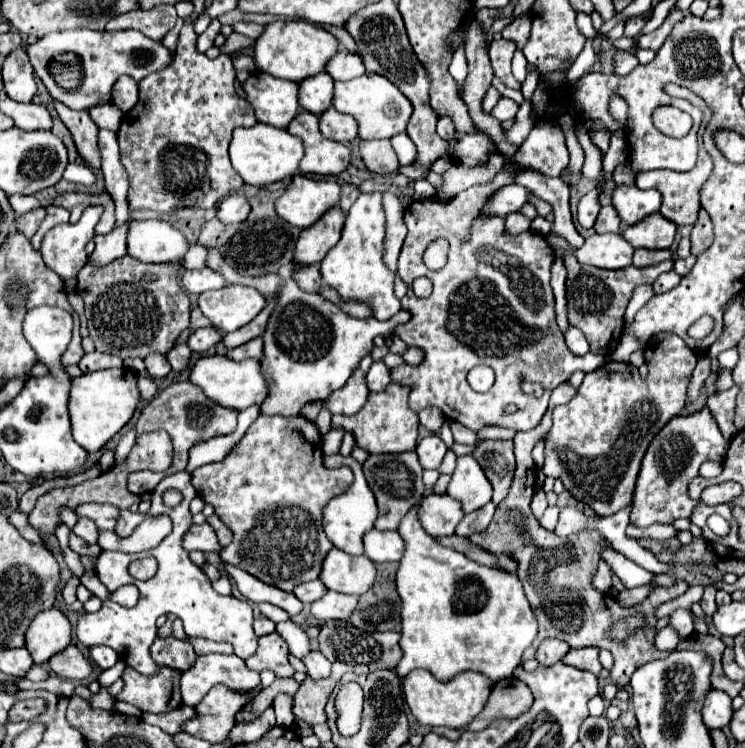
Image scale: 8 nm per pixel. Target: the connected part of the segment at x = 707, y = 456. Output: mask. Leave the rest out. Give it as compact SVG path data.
M707 406L693 416L671 418L653 438L643 456L633 492L631 522L635 526L651 526L653 522L671 524L675 518L689 518L691 510L695 508L695 500L691 500L687 494L689 482L699 474L699 466L705 460L723 462L727 448L729 442L721 436Z

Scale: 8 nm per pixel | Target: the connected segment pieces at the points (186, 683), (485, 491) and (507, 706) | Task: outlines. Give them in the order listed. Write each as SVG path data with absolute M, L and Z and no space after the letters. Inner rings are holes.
M207 654L199 656L195 666L181 674L179 685L182 703L195 706L215 684L225 684L233 690L249 692L249 688L255 688L259 682L259 674L249 670L245 660L239 656Z
M459 456L457 468L447 486L447 494L461 502L463 512L479 510L491 500L491 484L473 456Z
M505 678L493 686L485 708L465 726L465 730L477 732L495 718L519 716L521 712L529 710L529 704L533 704L533 694L529 692L527 684L517 678Z

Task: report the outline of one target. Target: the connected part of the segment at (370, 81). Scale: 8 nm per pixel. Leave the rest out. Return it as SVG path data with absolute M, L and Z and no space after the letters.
M365 74L347 82L335 82L333 88L333 106L343 112L351 114L359 124L359 138L361 140L379 140L379 138L391 138L405 130L407 120L413 112L411 102L397 90L395 84L391 84L381 74Z

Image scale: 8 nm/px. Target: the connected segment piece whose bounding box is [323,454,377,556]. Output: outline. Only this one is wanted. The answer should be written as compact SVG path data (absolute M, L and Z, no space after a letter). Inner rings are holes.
M325 456L323 458L325 468L341 468L347 466L353 470L355 480L351 484L351 488L347 492L343 492L341 496L335 496L327 502L327 506L323 508L323 530L327 534L327 538L333 542L335 548L359 556L363 554L363 534L369 532L373 528L373 520L377 518L377 504L375 504L375 496L371 492L371 488L367 486L367 480L361 472L361 464L357 460L353 460L351 456Z

